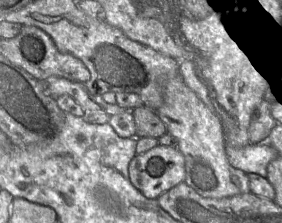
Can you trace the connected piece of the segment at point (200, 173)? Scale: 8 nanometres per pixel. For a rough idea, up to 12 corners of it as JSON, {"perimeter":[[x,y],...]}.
{"perimeter":[[180,73],[156,113],[209,198],[251,192],[228,161],[220,117]]}

